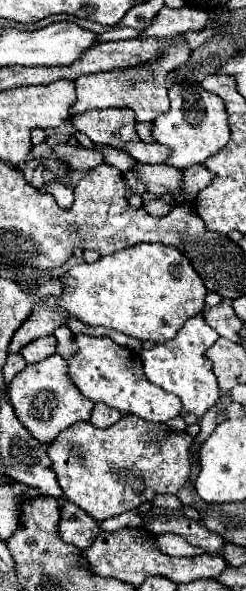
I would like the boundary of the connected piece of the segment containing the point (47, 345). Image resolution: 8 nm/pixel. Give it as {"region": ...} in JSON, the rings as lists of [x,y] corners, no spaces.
{"region":[[[53,336],[37,338],[37,340],[33,340],[31,344],[27,344],[27,346],[21,350],[23,358],[25,358],[29,364],[39,362],[39,360],[43,360],[43,358],[47,358],[47,356],[53,356],[55,352],[57,352],[57,342],[55,342]]]}

